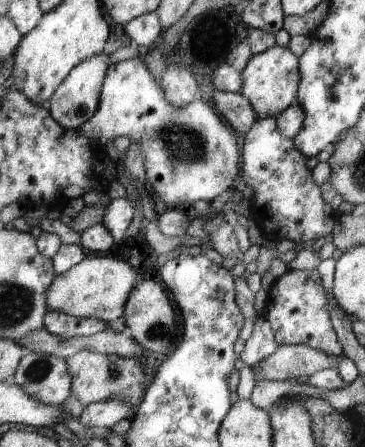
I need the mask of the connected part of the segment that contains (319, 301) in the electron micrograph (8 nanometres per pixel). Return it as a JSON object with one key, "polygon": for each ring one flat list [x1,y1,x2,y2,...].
{"polygon":[[287,268,268,291,267,299,262,303,262,315,272,324,276,342,281,346,304,344,330,356,344,357,344,348,329,315,328,302,318,270]]}

